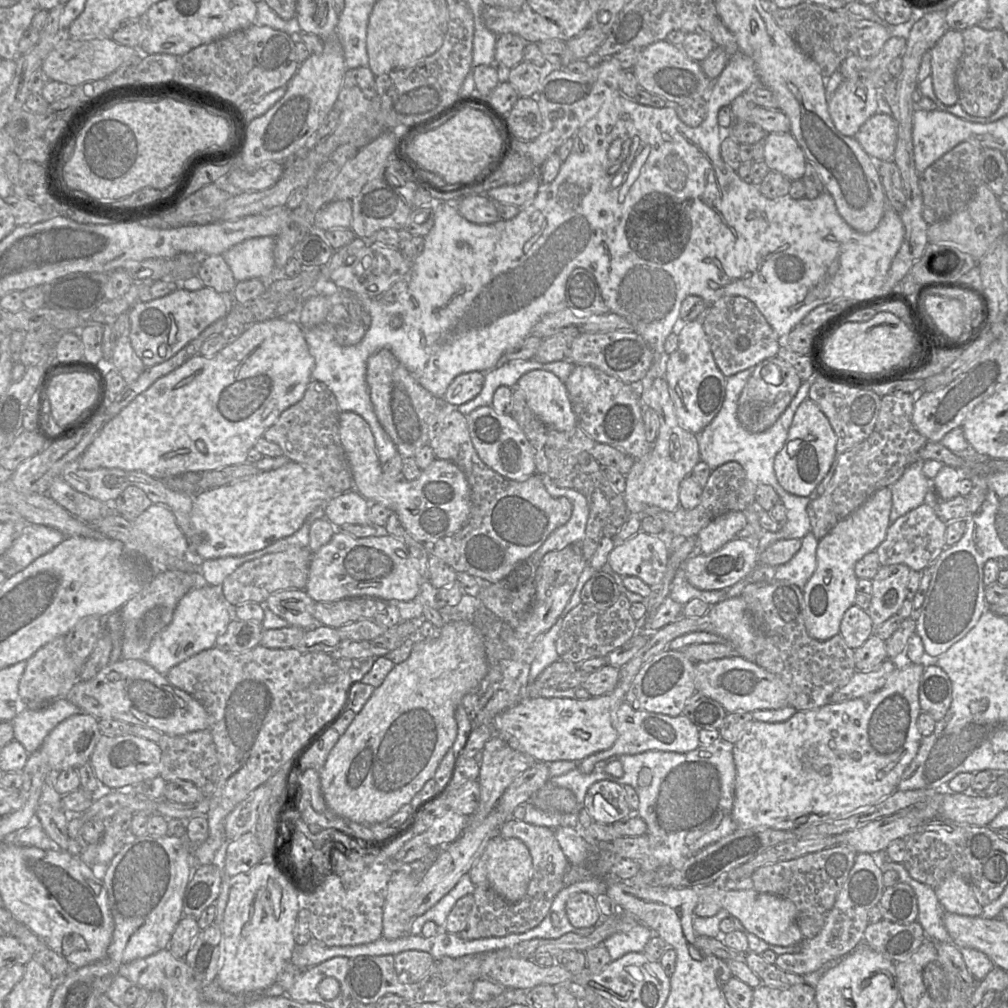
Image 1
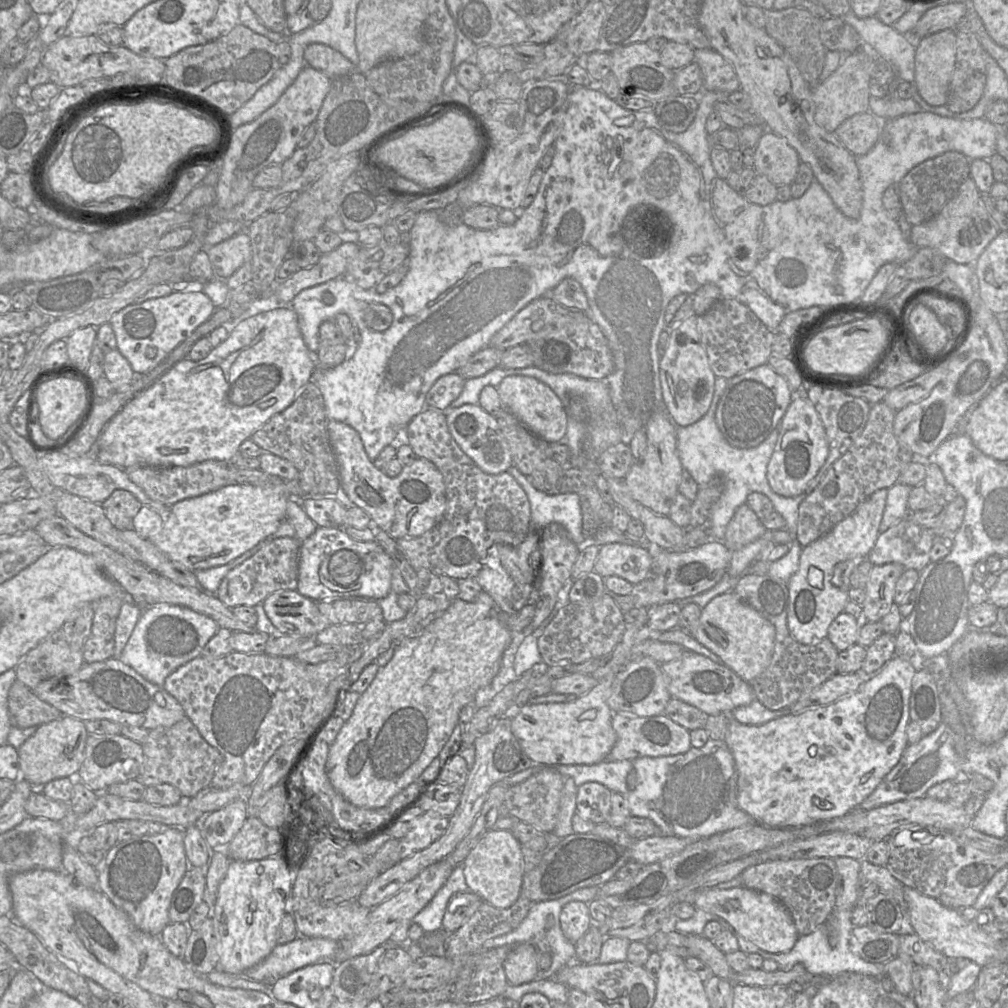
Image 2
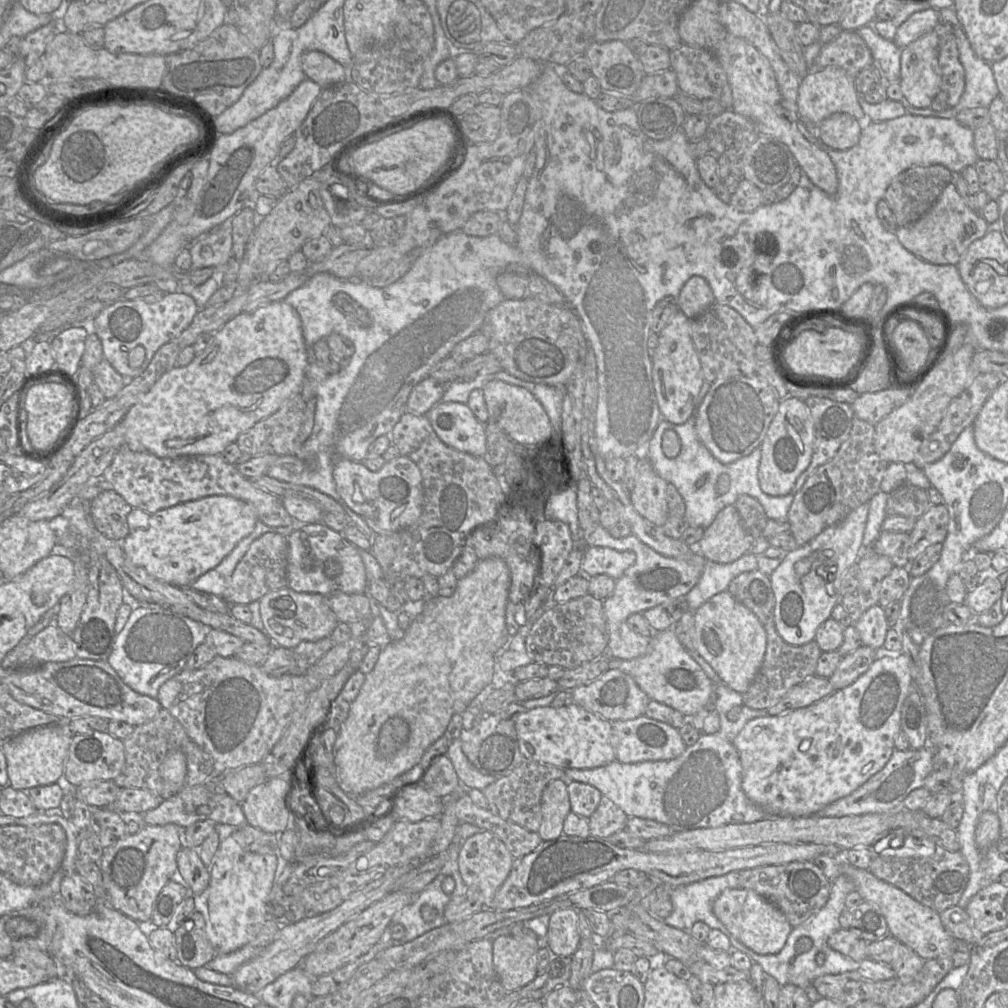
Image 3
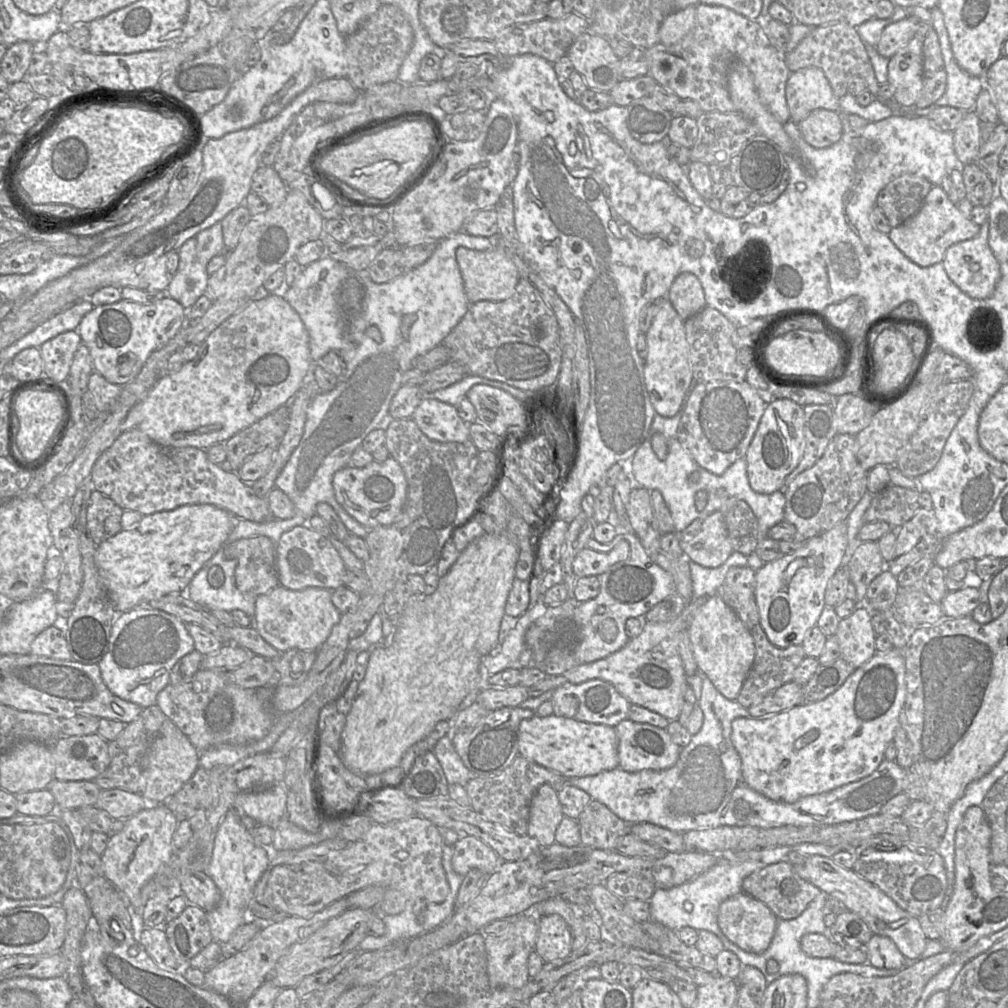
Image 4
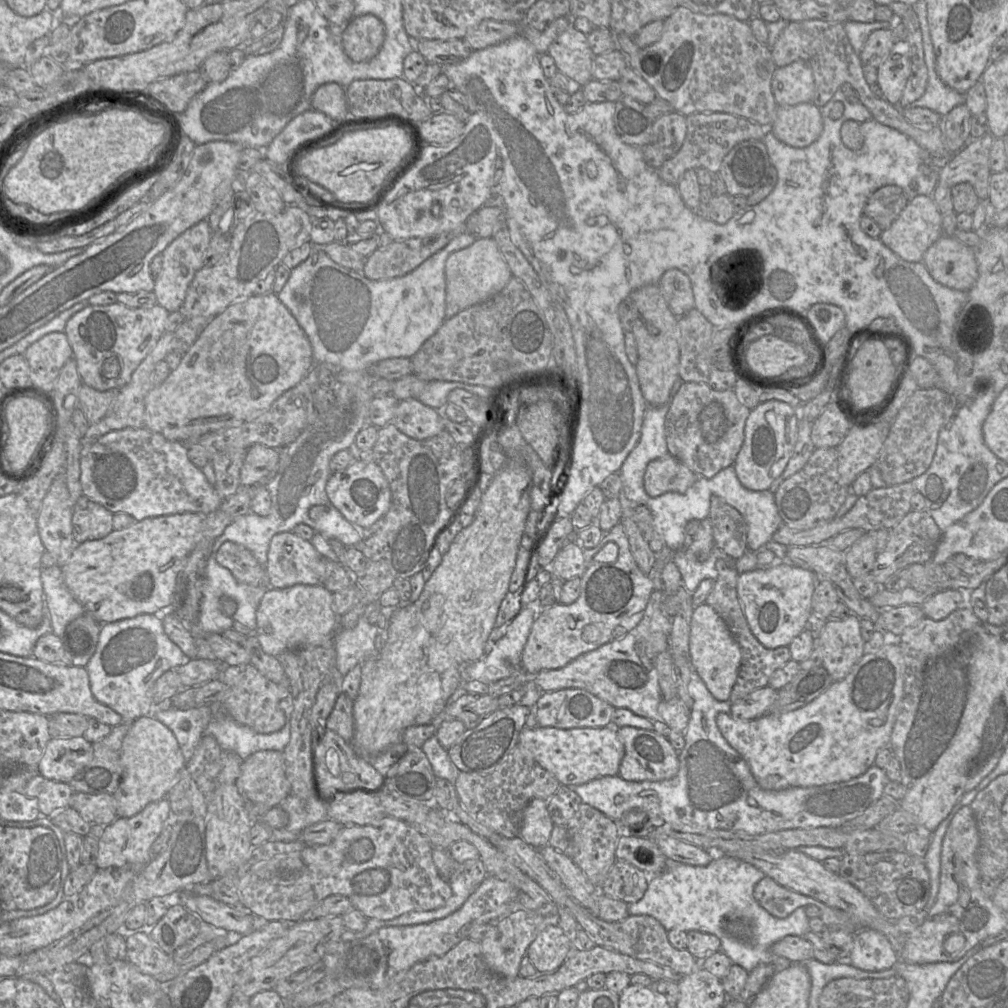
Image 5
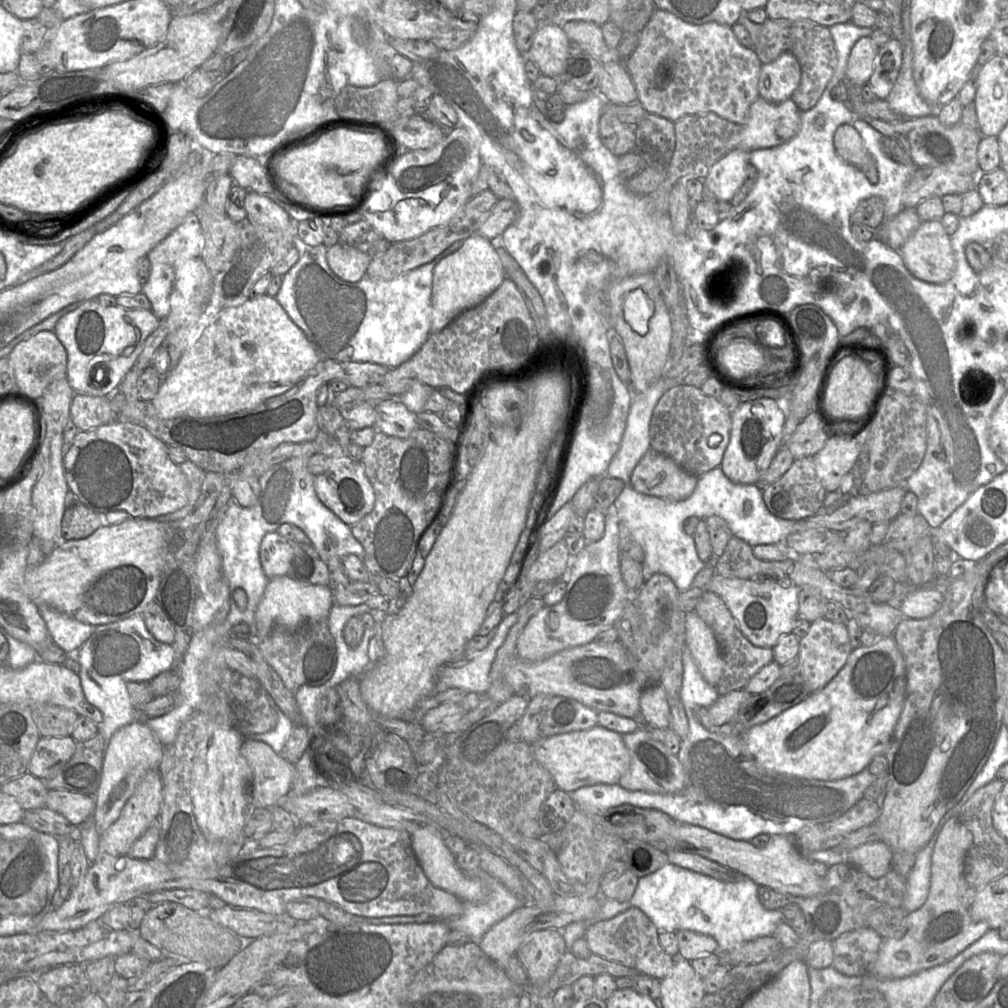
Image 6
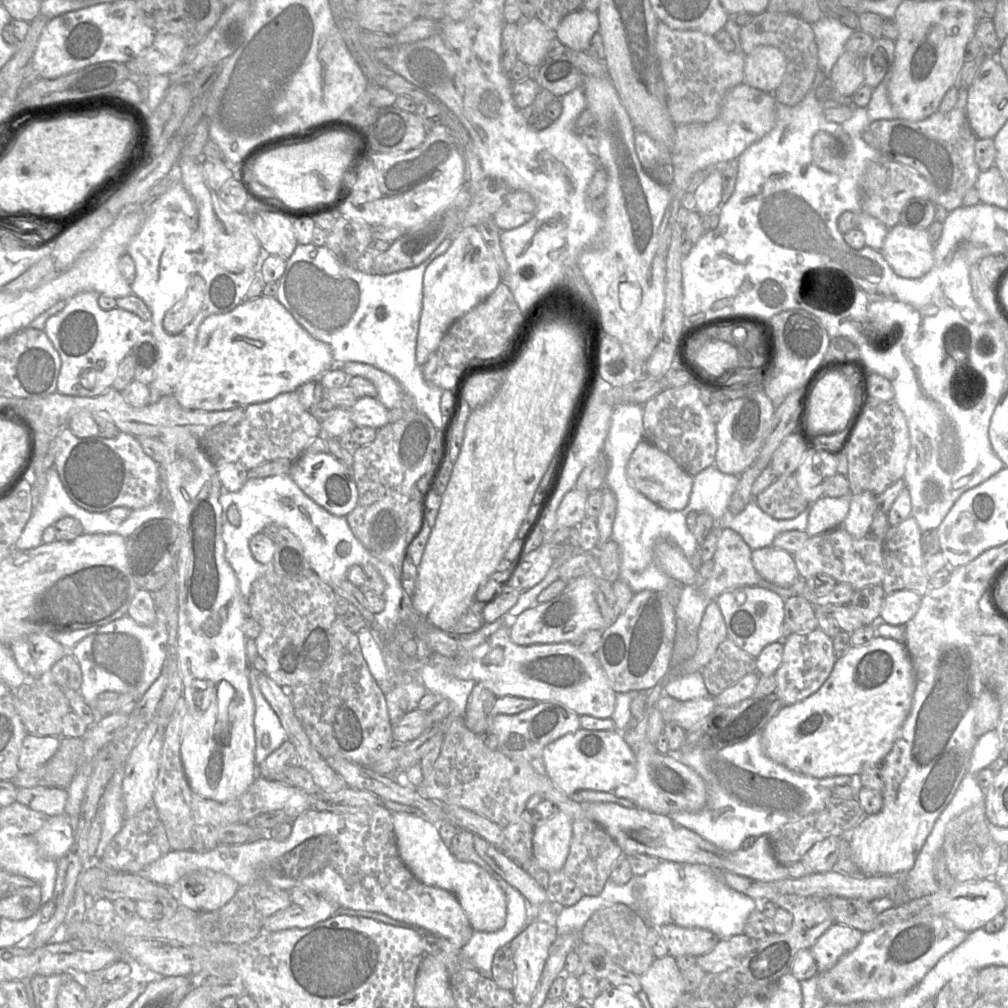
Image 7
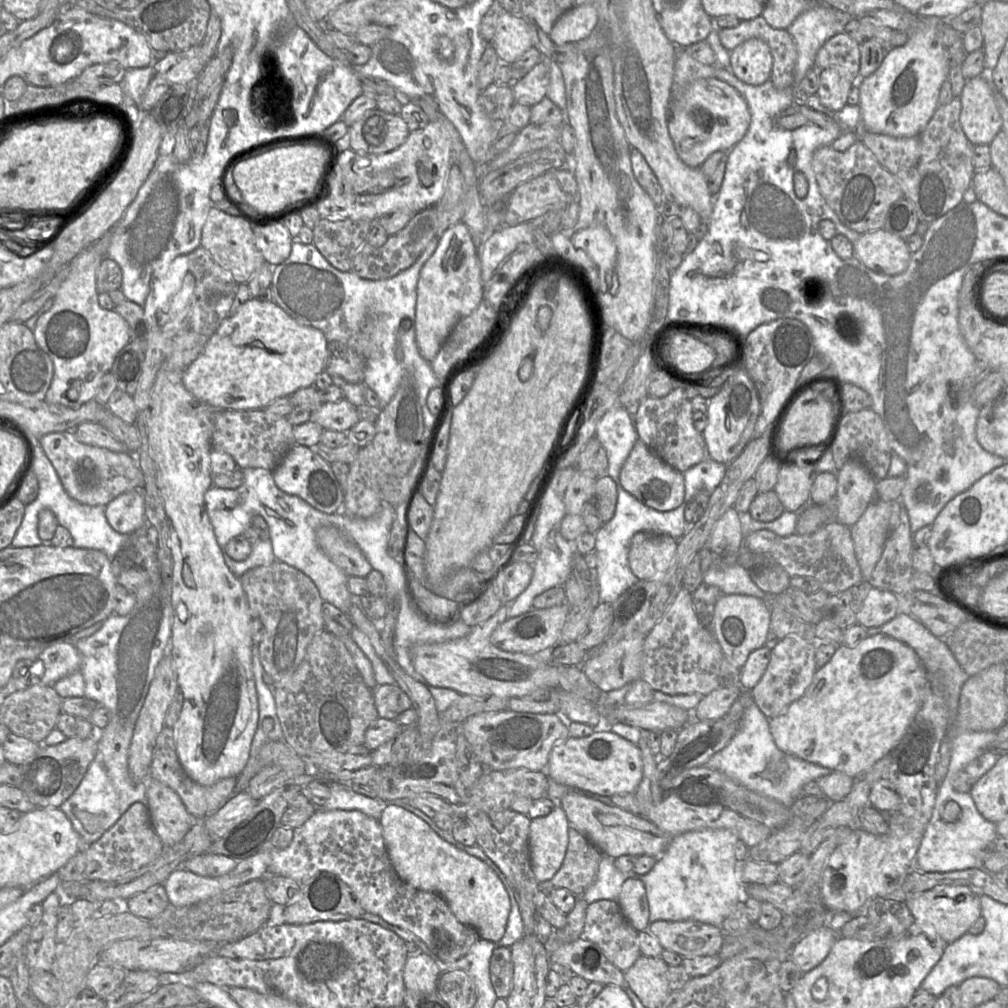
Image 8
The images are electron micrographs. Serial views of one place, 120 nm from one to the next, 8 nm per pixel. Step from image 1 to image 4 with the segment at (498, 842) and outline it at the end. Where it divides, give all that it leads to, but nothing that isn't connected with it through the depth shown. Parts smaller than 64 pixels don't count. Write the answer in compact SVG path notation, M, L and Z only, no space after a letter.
M465 835L453 845L452 865L455 872L462 877L472 869L492 875L502 862L490 846L475 836Z

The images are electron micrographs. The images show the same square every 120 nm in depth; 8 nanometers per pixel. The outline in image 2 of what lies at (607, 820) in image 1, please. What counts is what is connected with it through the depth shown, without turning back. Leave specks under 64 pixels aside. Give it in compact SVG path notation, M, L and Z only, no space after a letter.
M587 782L577 788L576 810L585 820L594 824L608 820L611 811L612 791L597 782Z

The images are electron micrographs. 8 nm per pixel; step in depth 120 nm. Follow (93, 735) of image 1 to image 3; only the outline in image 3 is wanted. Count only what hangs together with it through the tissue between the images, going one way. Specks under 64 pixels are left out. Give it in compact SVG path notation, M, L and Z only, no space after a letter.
M66 721L61 724L38 727L25 731L9 740L6 740L1 749L6 757L9 786L16 790L26 791L28 789L47 786L63 777L64 765L68 756L68 750L73 733L66 726Z

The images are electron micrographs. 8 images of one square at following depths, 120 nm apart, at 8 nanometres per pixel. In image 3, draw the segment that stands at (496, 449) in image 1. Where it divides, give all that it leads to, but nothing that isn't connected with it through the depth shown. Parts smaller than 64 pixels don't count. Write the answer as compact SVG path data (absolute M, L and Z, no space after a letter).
M439 401L425 415L446 445L473 456L485 456L485 425L476 419L466 403Z

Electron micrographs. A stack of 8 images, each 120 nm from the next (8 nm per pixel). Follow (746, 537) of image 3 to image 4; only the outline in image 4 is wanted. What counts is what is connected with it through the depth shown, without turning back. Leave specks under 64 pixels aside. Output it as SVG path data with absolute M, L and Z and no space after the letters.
M719 510L703 521L696 536L690 540L681 540L680 544L690 561L705 567L724 564L734 552L723 514Z

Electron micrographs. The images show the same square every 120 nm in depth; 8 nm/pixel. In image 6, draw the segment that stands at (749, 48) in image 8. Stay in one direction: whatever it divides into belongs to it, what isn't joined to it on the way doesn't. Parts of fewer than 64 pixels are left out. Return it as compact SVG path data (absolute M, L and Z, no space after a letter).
M783 52L769 64L762 64L759 80L759 96L770 102L791 99L798 88L801 69L798 60L790 52Z

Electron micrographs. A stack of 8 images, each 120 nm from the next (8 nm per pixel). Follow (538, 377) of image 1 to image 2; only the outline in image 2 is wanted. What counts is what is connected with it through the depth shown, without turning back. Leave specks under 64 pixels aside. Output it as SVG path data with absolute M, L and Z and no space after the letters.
M512 375L497 386L503 408L513 414L532 434L548 442L560 442L565 436L568 414L552 389L533 377Z

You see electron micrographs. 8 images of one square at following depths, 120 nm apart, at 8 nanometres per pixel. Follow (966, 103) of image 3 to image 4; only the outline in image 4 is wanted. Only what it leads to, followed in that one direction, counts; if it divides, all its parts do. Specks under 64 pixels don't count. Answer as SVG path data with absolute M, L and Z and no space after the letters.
M938 7L931 9L931 13L947 72L946 91L931 106L926 108L900 107L899 114L908 117L927 117L935 108L944 106L974 111L977 97L985 87L984 78L972 76L960 68L953 55L943 13Z

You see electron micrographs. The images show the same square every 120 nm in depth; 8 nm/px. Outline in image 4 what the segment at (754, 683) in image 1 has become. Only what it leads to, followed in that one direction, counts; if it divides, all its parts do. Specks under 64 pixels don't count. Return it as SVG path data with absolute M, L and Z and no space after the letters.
M710 596L693 597L684 611L674 620L646 622L640 635L613 654L594 662L580 664L563 675L569 684L601 679L611 683L631 704L643 706L668 720L676 720L682 709L686 674L678 648L678 635L688 629L699 608Z

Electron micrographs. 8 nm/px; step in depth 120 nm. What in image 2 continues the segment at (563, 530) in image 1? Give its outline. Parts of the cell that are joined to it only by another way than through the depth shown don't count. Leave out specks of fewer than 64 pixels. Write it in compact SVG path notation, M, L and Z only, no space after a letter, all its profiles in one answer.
M511 466L507 473L513 476L525 491L531 508L531 525L537 528L540 537L548 524L558 523L564 526L577 546L585 541L580 498L576 493L549 495L535 489L516 467Z

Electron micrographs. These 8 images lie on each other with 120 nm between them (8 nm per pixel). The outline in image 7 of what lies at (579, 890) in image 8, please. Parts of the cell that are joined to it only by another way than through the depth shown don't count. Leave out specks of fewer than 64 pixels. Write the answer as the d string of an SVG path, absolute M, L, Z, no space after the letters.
M588 819L575 821L570 853L563 871L580 888L584 896L598 896L609 879L614 863L622 853L619 845L603 827Z

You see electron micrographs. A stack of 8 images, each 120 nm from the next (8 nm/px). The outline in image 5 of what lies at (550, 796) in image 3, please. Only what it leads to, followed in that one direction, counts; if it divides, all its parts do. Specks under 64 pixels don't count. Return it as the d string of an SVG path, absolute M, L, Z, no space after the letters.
M535 798L524 810L519 837L534 848L541 848L549 844L554 826L547 809L547 801Z

